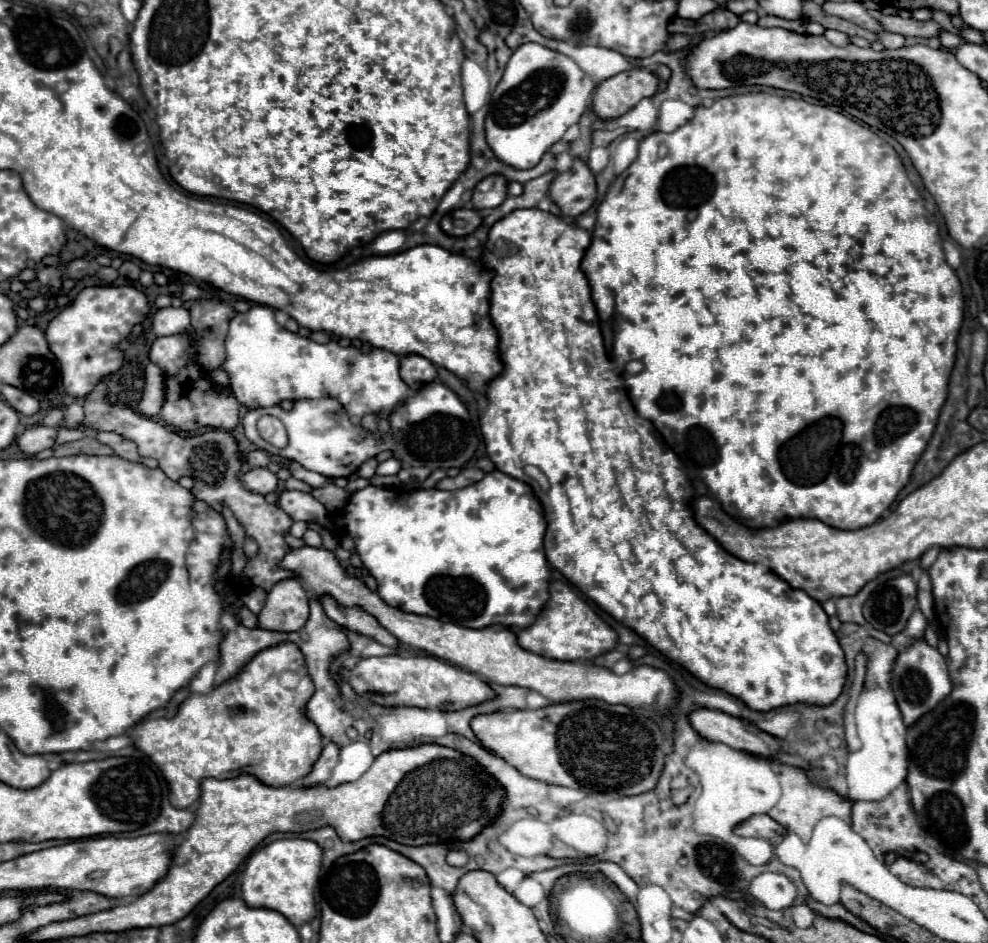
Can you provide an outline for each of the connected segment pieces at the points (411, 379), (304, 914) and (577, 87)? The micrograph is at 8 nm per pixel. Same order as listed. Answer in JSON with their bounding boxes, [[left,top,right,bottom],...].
[[400,354,436,388],[242,838,322,926],[486,44,592,170]]

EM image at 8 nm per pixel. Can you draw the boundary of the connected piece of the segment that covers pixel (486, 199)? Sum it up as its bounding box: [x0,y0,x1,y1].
[472,174,508,210]

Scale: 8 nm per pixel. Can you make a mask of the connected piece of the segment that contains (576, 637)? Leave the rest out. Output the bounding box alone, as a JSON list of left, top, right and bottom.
[518,590,618,660]

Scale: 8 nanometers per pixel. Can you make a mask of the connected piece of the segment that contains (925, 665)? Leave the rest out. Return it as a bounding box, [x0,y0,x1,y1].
[890,638,952,726]

